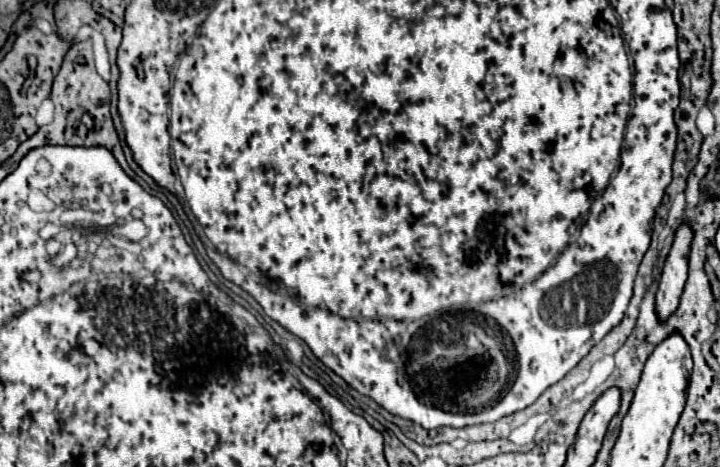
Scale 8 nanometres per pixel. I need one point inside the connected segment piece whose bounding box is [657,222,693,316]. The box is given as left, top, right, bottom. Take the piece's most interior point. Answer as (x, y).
(674, 275)

